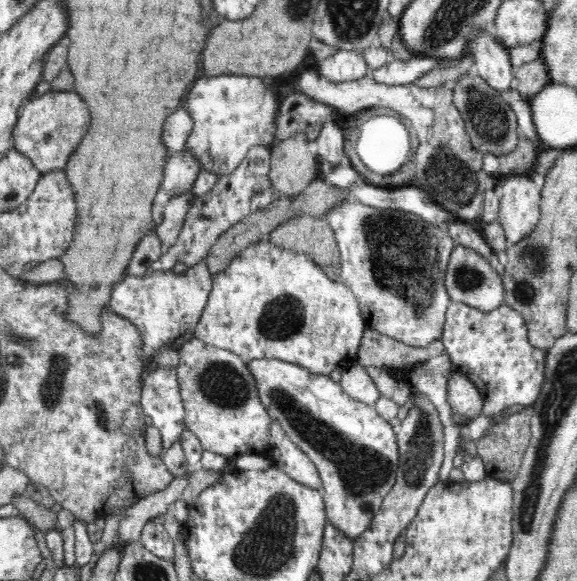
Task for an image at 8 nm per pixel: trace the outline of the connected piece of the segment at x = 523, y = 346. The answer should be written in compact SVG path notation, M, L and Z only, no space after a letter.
M452 301L445 312L442 343L453 366L479 389L484 399L483 415L461 428L460 446L476 444L491 424L509 406L532 406L541 392L545 378L546 353L529 344L522 314L509 305L481 312L462 302Z

